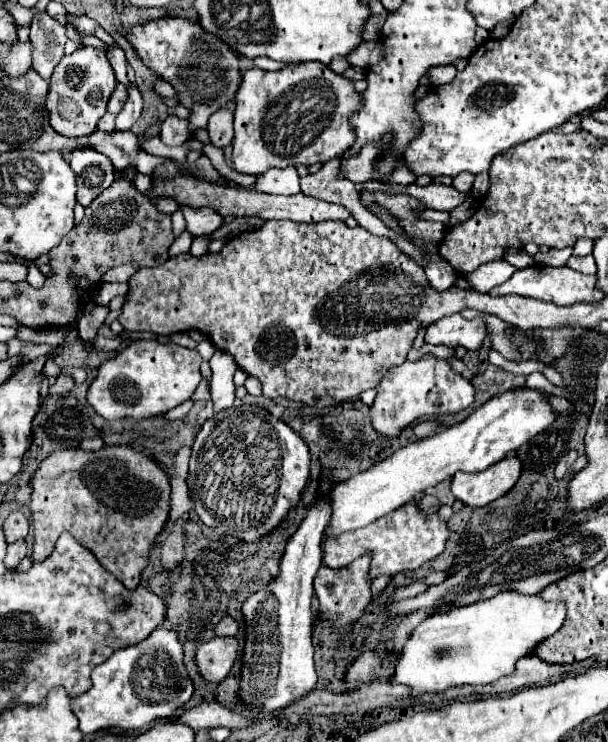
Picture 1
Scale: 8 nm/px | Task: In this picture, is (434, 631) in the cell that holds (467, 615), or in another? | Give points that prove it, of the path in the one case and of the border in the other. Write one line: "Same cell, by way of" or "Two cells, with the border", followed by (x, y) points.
Same cell, by way of (452, 629)

